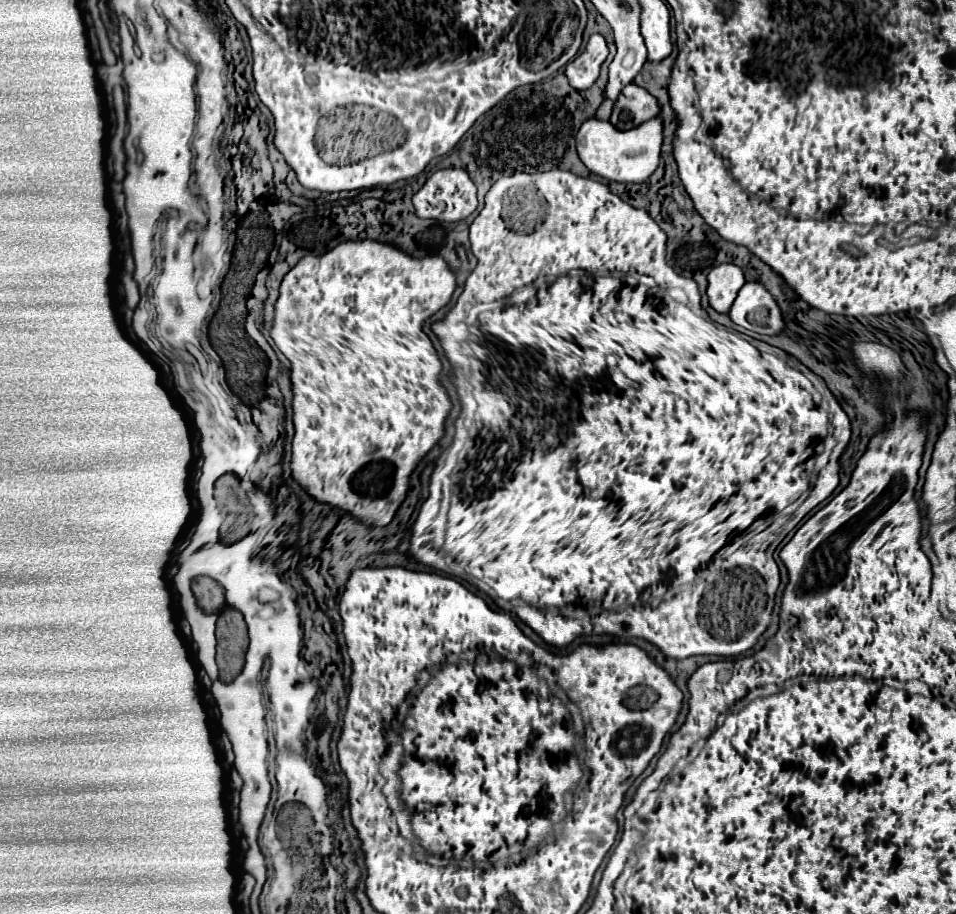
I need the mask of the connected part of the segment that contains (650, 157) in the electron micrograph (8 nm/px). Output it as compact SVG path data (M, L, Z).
M588 119L576 137L576 147L582 163L596 175L618 183L642 183L660 165L662 151L662 119L650 119L638 129L618 131L608 121Z

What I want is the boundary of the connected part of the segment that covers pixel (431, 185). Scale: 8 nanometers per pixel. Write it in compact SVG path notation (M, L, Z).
M440 169L436 171L418 193L412 197L414 213L420 218L436 219L436 221L462 221L478 209L476 199L476 185L468 177L464 169Z

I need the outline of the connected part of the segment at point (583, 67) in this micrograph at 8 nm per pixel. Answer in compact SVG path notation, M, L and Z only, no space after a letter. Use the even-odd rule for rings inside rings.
M594 33L588 39L586 49L572 63L566 65L566 77L570 85L578 91L590 89L600 75L600 65L606 59L606 55L608 55L608 47L604 37Z

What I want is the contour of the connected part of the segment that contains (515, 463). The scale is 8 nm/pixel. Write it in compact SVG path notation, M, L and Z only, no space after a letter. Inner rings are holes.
M558 169L504 177L490 187L484 209L470 225L470 243L478 265L468 275L454 307L440 321L432 323L432 331L438 335L450 361L450 381L458 391L462 413L455 423L456 436L451 447L442 452L433 468L430 494L412 525L410 553L420 563L461 578L477 589L479 580L484 581L500 597L495 601L499 607L500 599L526 603L526 607L516 611L518 617L532 627L544 643L558 649L568 647L582 635L614 635L620 639L642 637L672 659L686 659L690 655L734 657L748 651L772 621L776 591L780 587L778 563L774 561L774 551L780 545L774 543L776 537L784 533L784 529L792 531L840 483L840 457L852 437L850 417L840 401L821 377L795 357L714 323L701 306L698 285L692 279L676 275L666 265L666 239L666 233L644 209L624 203L612 195L604 183L594 179ZM806 491L810 494L796 513L780 517L766 531L728 555L728 545L734 537L744 537L756 521L784 511Z

